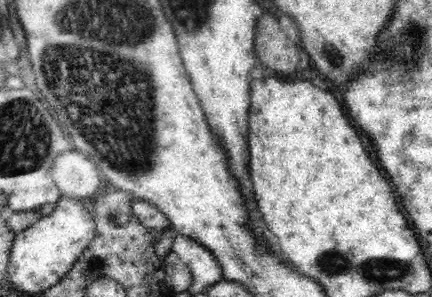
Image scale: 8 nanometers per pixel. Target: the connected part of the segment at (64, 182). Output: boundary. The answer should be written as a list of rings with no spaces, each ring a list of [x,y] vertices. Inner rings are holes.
[[[74,149],[53,160],[51,175],[60,193],[83,201],[98,194],[105,182],[90,156]]]

